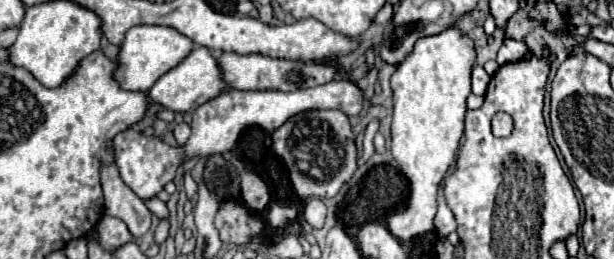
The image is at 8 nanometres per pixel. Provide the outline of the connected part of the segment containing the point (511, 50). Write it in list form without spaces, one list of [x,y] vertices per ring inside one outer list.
[[[504,38],[504,42],[502,42],[502,48],[498,50],[498,64],[506,64],[506,62],[516,62],[518,58],[522,58],[524,54],[526,54],[526,50],[528,50],[528,46],[526,46],[526,42],[522,42],[522,40],[516,40],[516,38]]]

